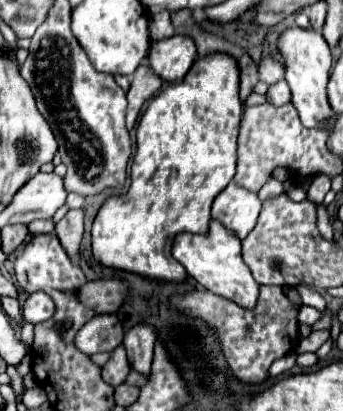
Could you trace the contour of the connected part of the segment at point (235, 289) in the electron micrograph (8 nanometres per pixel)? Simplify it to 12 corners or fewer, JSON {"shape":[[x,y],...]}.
{"shape":[[212,220],[176,236],[172,254],[212,294],[246,310],[260,284],[242,240]]}

